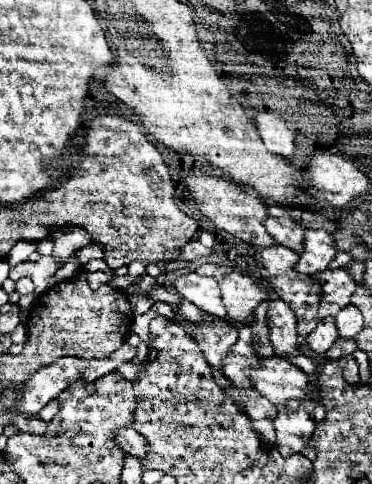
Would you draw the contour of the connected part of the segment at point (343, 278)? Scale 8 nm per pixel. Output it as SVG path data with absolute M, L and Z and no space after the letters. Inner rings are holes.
M324 270L312 276L320 280L324 288L324 300L320 300L320 318L336 316L342 308L350 304L350 296L356 290L356 282L348 276L348 272L340 270Z

